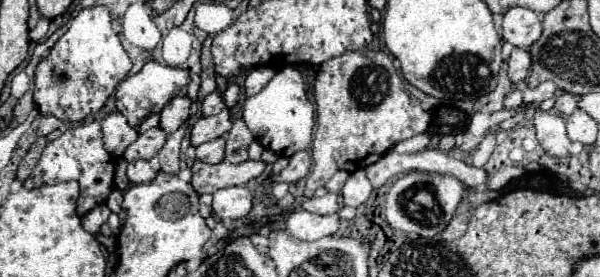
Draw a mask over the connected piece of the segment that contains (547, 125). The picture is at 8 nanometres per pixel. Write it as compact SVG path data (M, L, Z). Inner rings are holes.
M538 110L538 114L534 116L534 126L536 126L538 142L550 156L554 158L570 156L572 142L566 134L566 124L560 114Z

